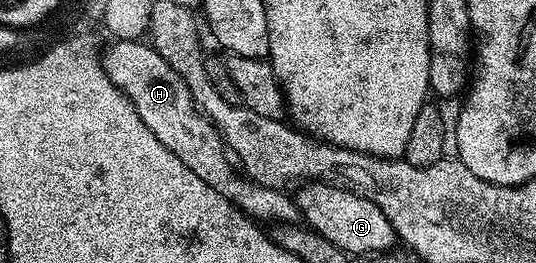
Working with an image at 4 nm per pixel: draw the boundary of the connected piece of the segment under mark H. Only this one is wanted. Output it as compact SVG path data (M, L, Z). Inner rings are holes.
M142 39L115 40L113 44L106 57L104 53L106 74L114 86L134 104L140 119L148 131L160 139L160 143L164 143L194 175L199 176L214 191L220 192L220 195L253 220L264 219L275 224L293 224L299 220L297 200L291 194L288 196L273 186L257 185L244 177L234 178L226 161L228 155L223 138L217 128L194 104L190 89L155 51L153 45Z

